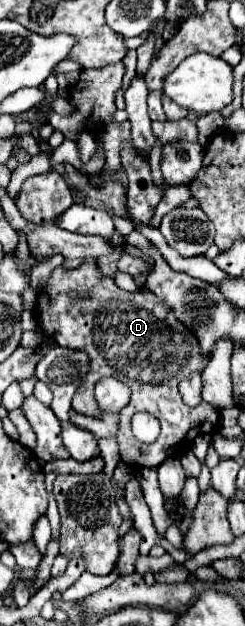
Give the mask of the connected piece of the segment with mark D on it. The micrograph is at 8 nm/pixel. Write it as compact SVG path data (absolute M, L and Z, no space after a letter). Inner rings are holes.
M93 259L73 271L57 267L39 295L37 319L57 345L83 349L89 355L89 371L73 395L75 411L99 415L99 409L95 409L93 385L103 377L115 377L131 389L131 403L121 413L121 429L117 433L121 459L127 465L155 469L167 457L179 455L183 445L191 445L195 435L215 433L219 427L219 409L215 405L199 403L197 407L189 407L183 403L179 395L179 381L195 371L201 373L209 359L199 351L201 347L197 337L177 321L173 313L167 311L165 303L151 291L121 291L113 279L101 277ZM91 277L99 277L95 287L91 287ZM75 293L83 293L83 297L79 297L81 301L75 301L75 309L71 309L69 303ZM139 411L149 411L161 421L161 435L151 445L145 445L131 435L131 417Z

